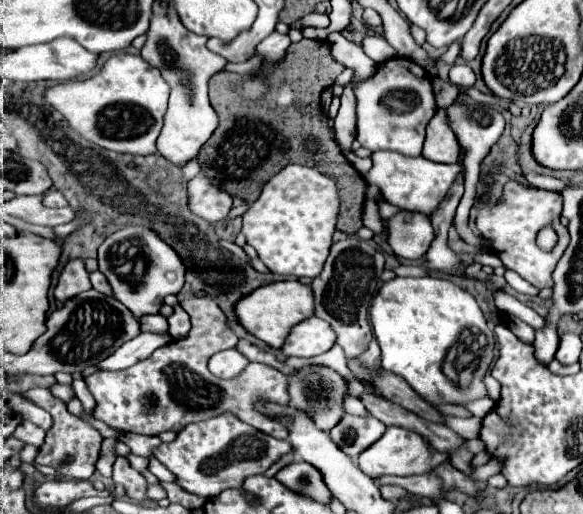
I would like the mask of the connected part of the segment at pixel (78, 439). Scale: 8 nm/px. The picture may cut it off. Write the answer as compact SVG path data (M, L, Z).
M33 388L25 392L29 400L33 400L37 406L45 408L53 416L53 428L47 430L45 444L39 448L39 454L35 458L35 463L39 465L53 466L57 470L57 479L63 480L88 480L95 472L95 462L99 458L101 450L101 434L91 428L89 424L83 424L77 416L69 414L67 404L51 394L47 388Z

